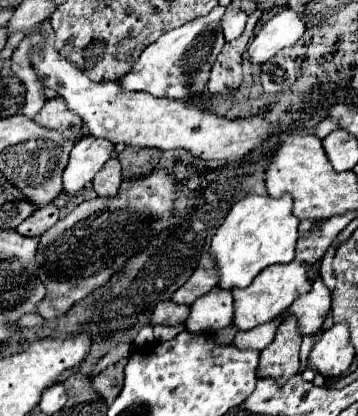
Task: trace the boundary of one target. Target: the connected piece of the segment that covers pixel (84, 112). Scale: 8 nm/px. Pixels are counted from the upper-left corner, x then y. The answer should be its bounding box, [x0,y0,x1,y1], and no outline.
[31,22,275,162]

